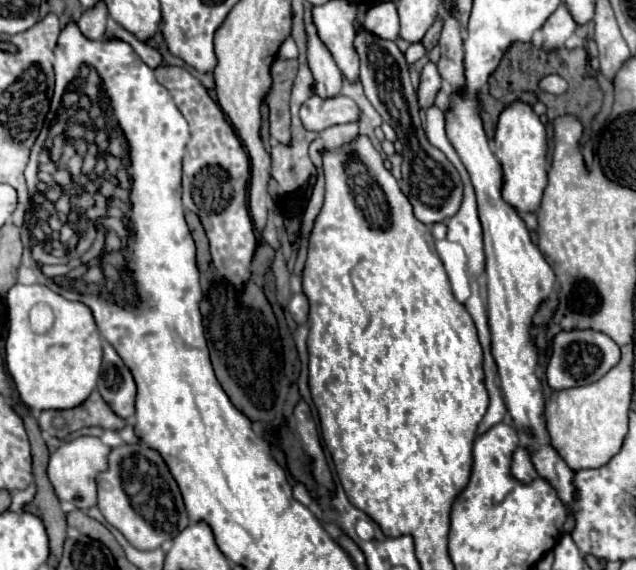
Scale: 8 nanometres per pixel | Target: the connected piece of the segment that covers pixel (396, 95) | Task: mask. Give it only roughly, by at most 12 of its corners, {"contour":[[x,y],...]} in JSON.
{"contour":[[359,21],[359,81],[403,143],[401,187],[425,225],[459,211],[457,169],[421,127],[393,41]]}

